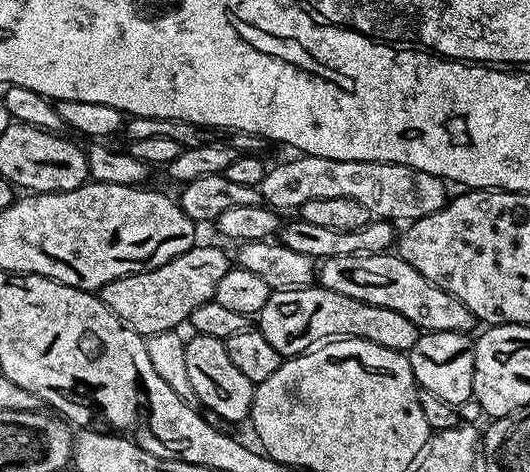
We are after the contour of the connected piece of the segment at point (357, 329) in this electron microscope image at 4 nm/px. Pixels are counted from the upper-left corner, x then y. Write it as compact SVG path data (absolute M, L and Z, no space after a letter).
M322 287L298 289L297 291L273 291L257 315L257 328L265 340L279 353L280 358L297 357L323 342L340 337L356 337L369 343L377 343L398 353L410 354L417 343L421 330L405 315L389 311L389 307L377 307L349 299L349 295L337 295Z

